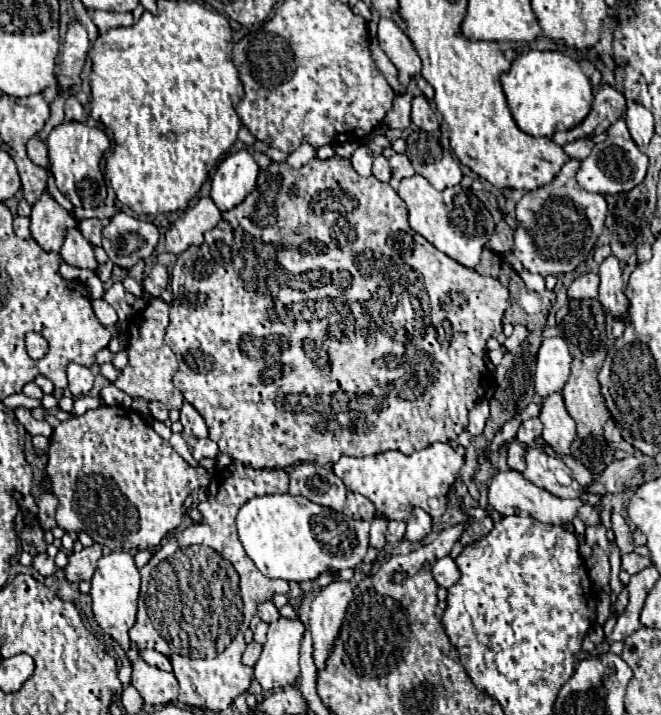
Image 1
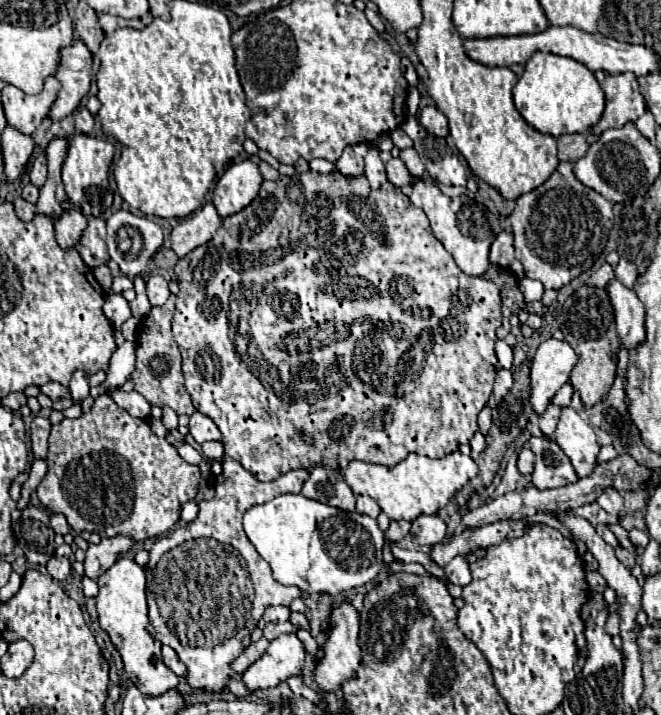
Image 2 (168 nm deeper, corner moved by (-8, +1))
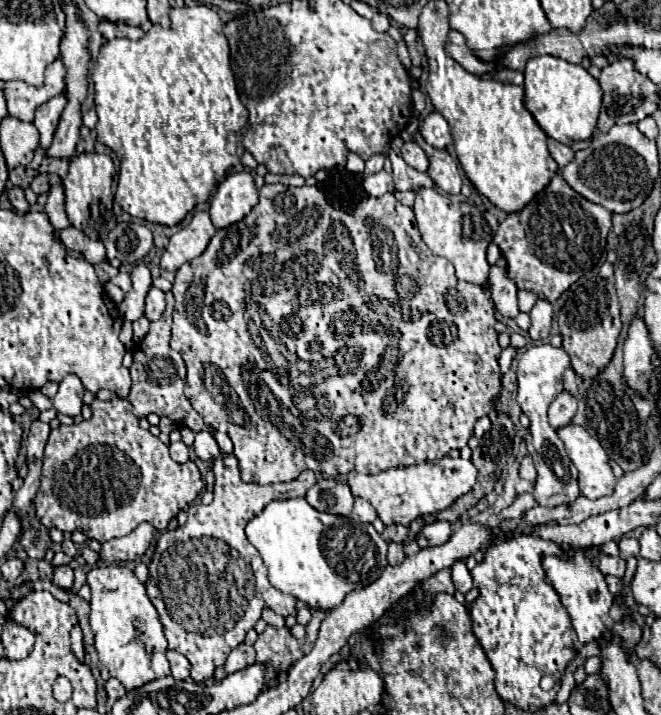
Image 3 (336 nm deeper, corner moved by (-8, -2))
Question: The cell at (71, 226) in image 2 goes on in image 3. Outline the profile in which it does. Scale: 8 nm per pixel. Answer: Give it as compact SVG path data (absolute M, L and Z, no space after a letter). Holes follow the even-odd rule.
M52 186L50 194L48 194L48 202L46 202L46 214L50 216L50 222L56 230L64 230L70 224L68 214L66 214L66 206L64 206L64 188L62 186Z

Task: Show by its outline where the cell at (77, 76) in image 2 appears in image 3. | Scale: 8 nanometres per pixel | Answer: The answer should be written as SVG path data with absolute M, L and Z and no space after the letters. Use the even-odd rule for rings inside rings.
M60 92L58 96L54 96L52 100L48 100L46 104L42 104L36 110L34 126L40 132L40 146L42 148L48 148L52 144L52 136L58 128L58 122L60 122L60 116L62 116L62 110L66 108L66 104L68 104L66 92Z

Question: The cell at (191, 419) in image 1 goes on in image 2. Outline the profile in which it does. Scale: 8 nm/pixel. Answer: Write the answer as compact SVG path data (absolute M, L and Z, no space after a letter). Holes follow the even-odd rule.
M194 413L190 417L190 435L198 441L198 443L204 443L204 441L220 441L222 435L220 435L220 429L214 425L212 419L208 419L206 415L202 413Z

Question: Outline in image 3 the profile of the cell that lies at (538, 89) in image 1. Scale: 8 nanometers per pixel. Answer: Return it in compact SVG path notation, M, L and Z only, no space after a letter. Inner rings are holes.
M534 56L526 62L524 70L524 106L550 138L572 144L576 140L588 140L596 130L602 88L580 64L570 64L554 56Z

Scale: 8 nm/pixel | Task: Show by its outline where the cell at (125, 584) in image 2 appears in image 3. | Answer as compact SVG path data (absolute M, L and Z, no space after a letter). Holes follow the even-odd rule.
M96 566L86 574L86 582L92 590L90 600L90 626L94 630L94 644L100 662L108 668L112 678L118 678L126 690L136 690L152 680L170 676L170 666L166 660L166 638L162 634L162 624L158 620L158 612L146 596L144 584L134 576L130 568L124 566Z

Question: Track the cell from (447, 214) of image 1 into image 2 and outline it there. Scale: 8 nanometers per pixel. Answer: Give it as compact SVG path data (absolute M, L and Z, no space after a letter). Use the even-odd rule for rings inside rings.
M418 181L412 187L410 201L414 207L420 207L428 221L430 229L436 235L436 239L446 247L446 251L454 257L456 265L460 267L462 273L466 275L484 275L490 267L488 253L494 237L500 231L498 219L482 205L478 205L474 199L460 195L460 197L446 197L436 185L430 185L426 181Z

